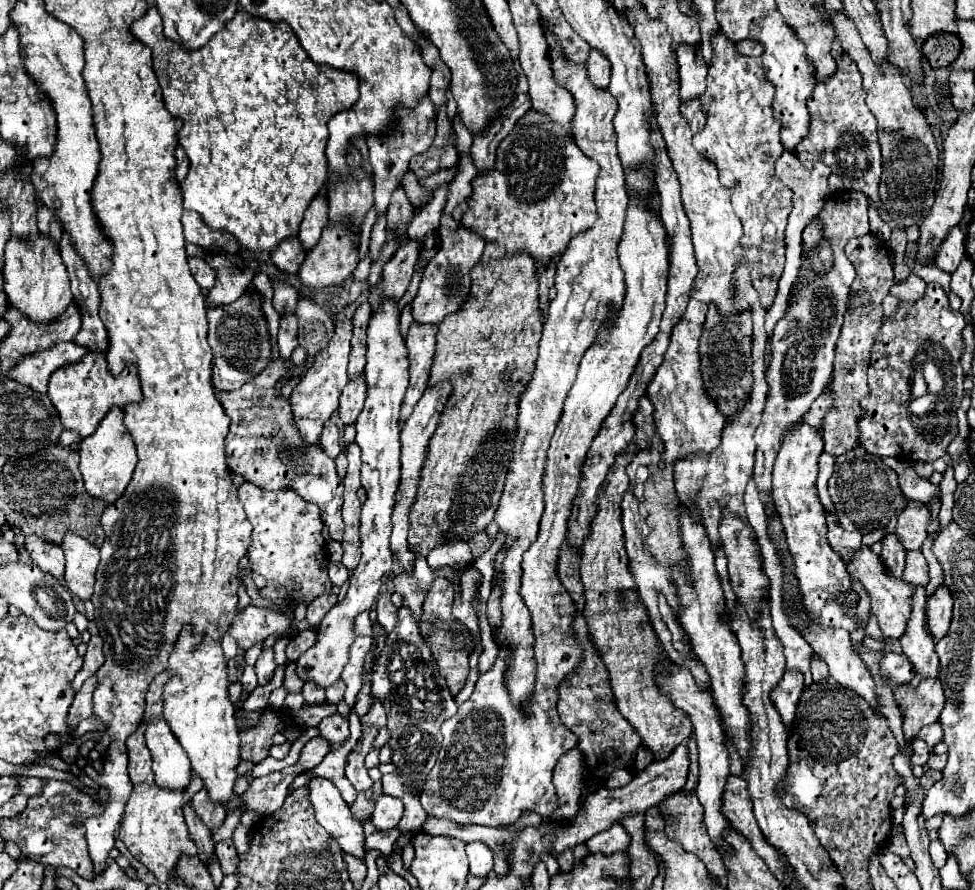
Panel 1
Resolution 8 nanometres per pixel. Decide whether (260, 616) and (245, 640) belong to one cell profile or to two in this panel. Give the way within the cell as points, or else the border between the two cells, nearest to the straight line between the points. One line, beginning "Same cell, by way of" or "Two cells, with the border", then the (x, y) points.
Same cell, by way of (252, 627)

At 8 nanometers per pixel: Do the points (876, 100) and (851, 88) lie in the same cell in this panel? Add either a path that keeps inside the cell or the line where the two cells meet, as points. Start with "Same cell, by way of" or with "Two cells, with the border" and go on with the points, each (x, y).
Two cells, with the border (842, 54), (848, 55), (853, 59), (861, 72), (862, 86), (866, 93), (865, 103), (869, 111), (875, 116), (877, 122), (878, 140), (882, 155)

